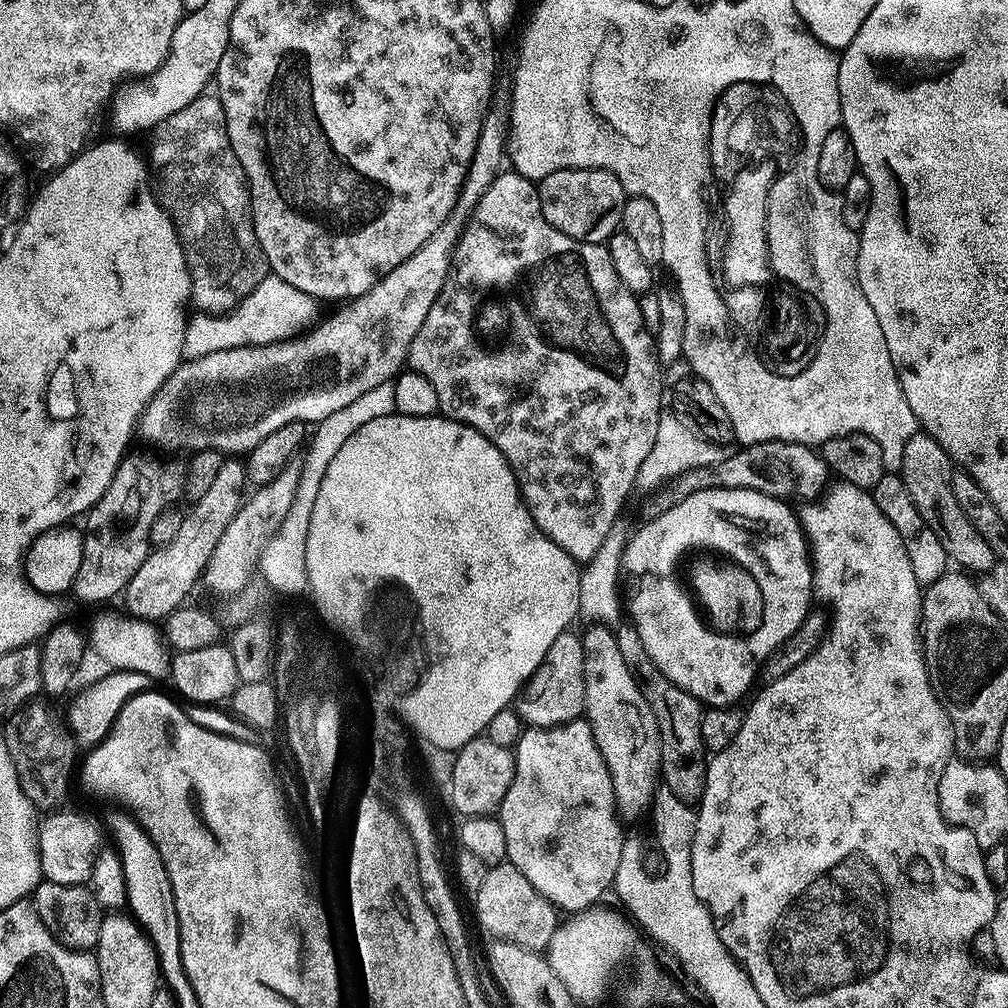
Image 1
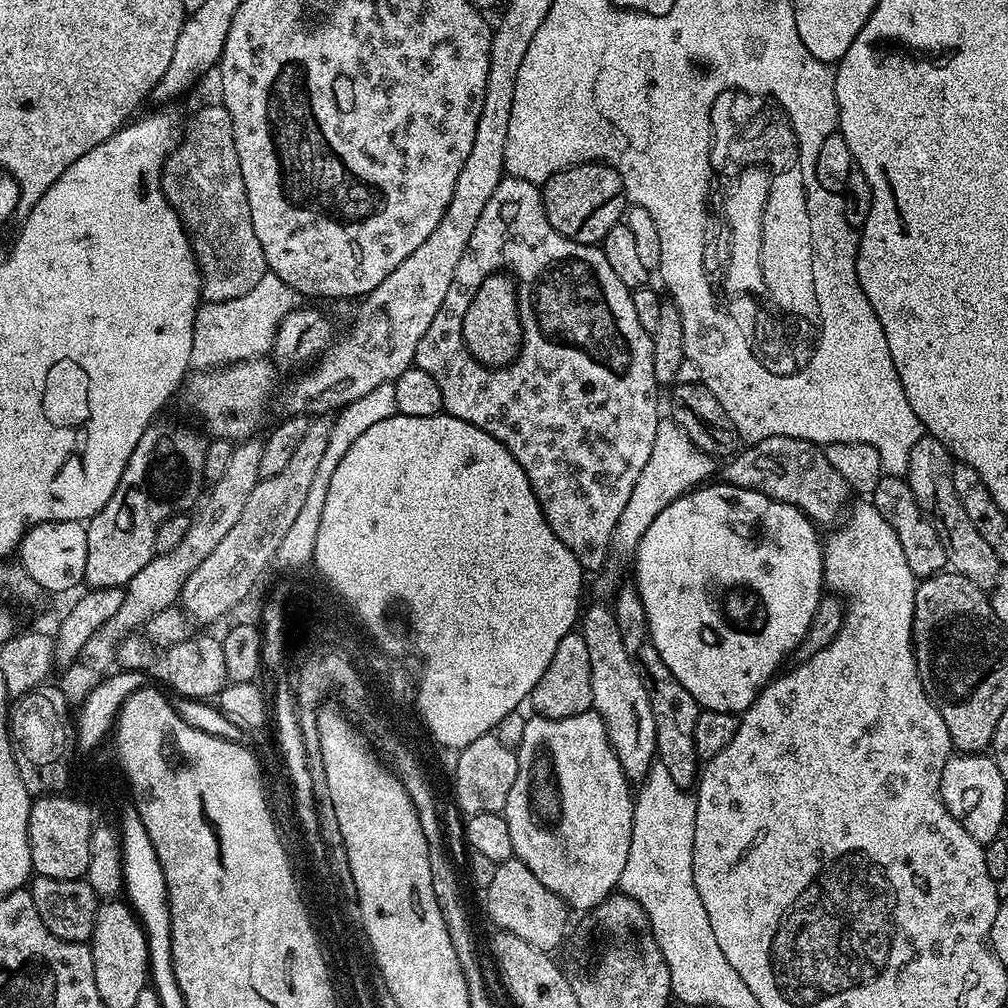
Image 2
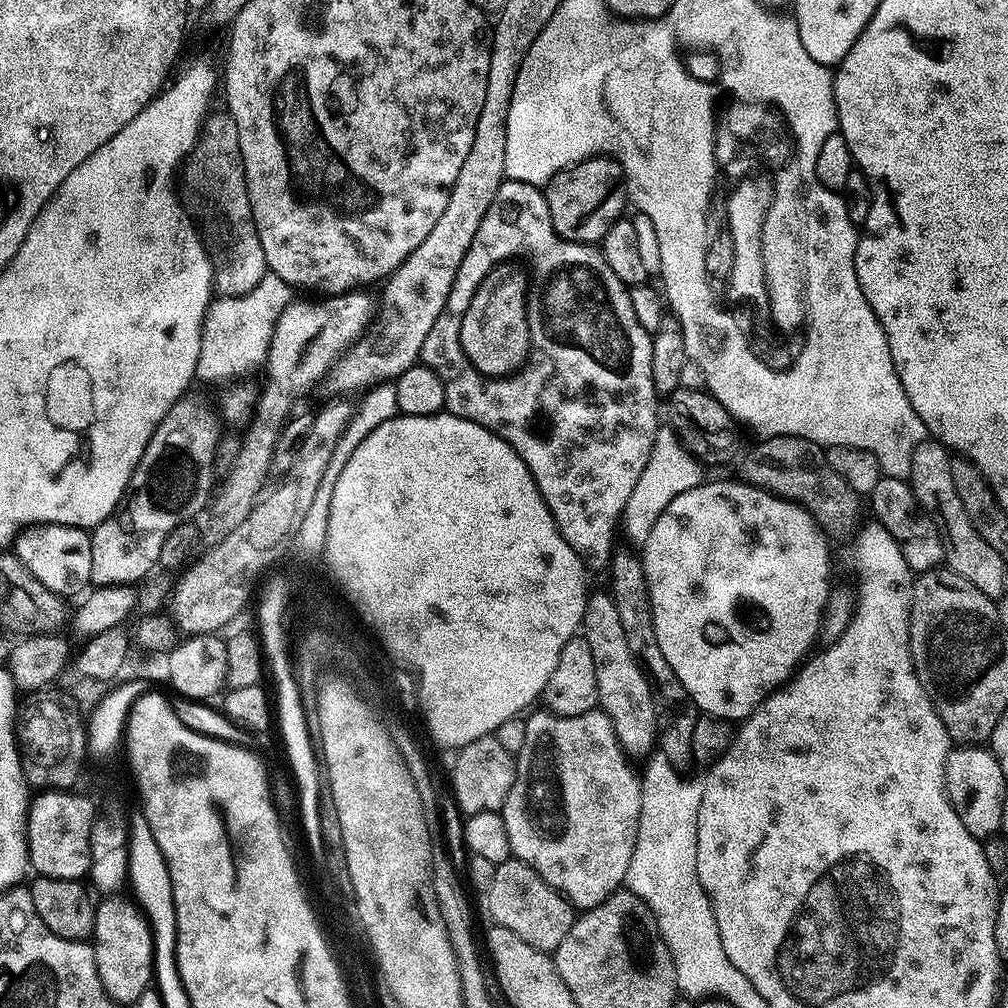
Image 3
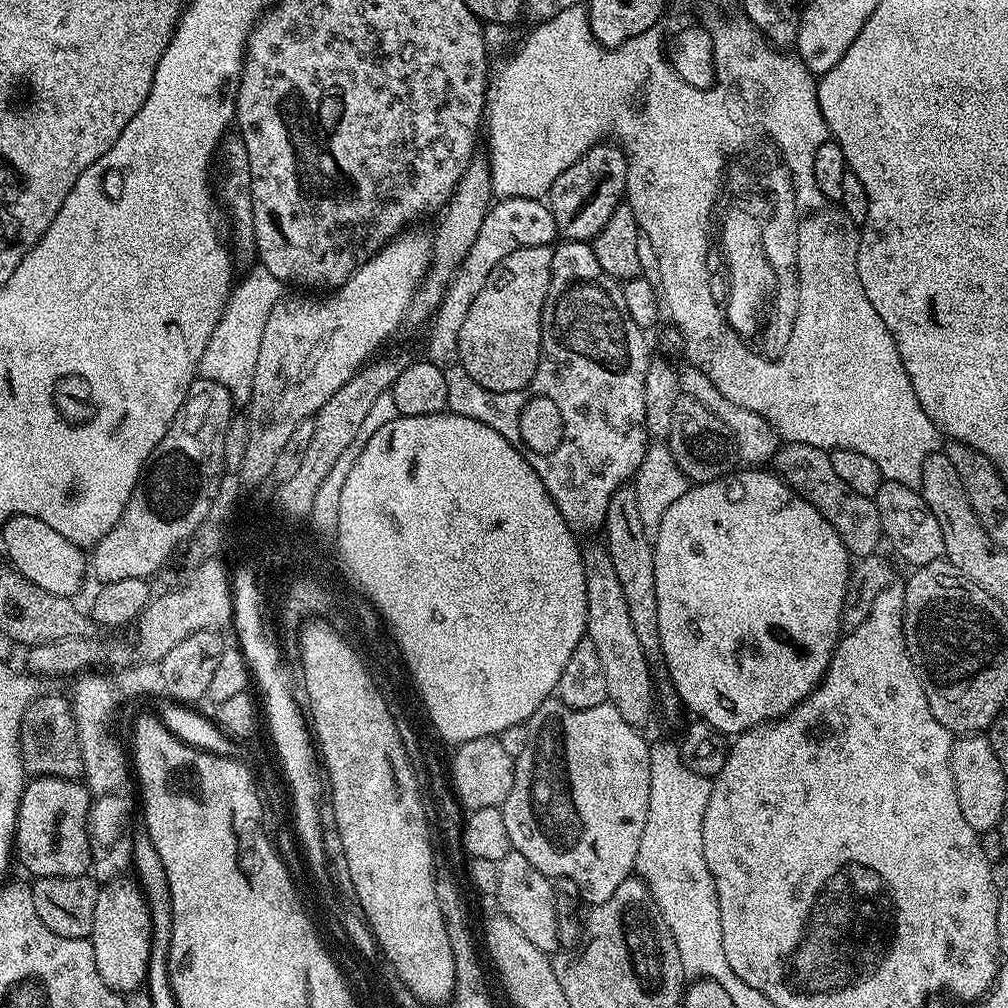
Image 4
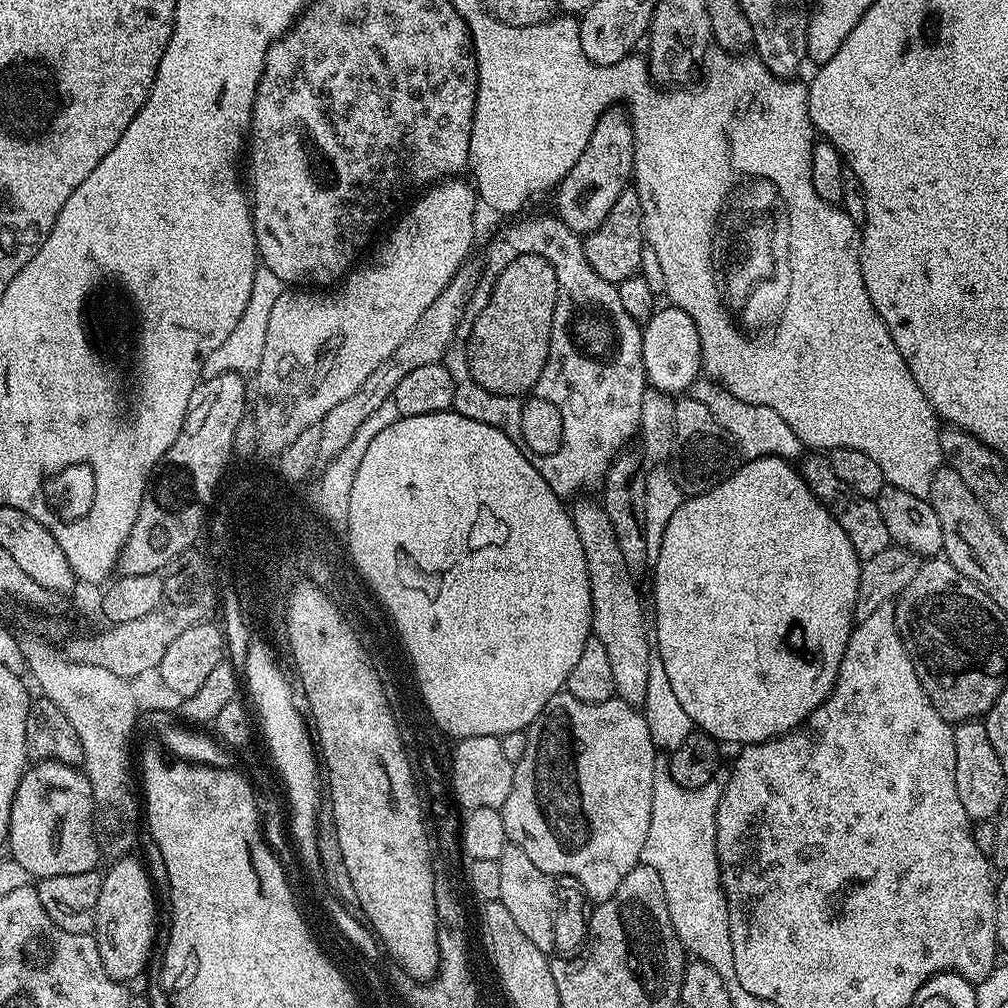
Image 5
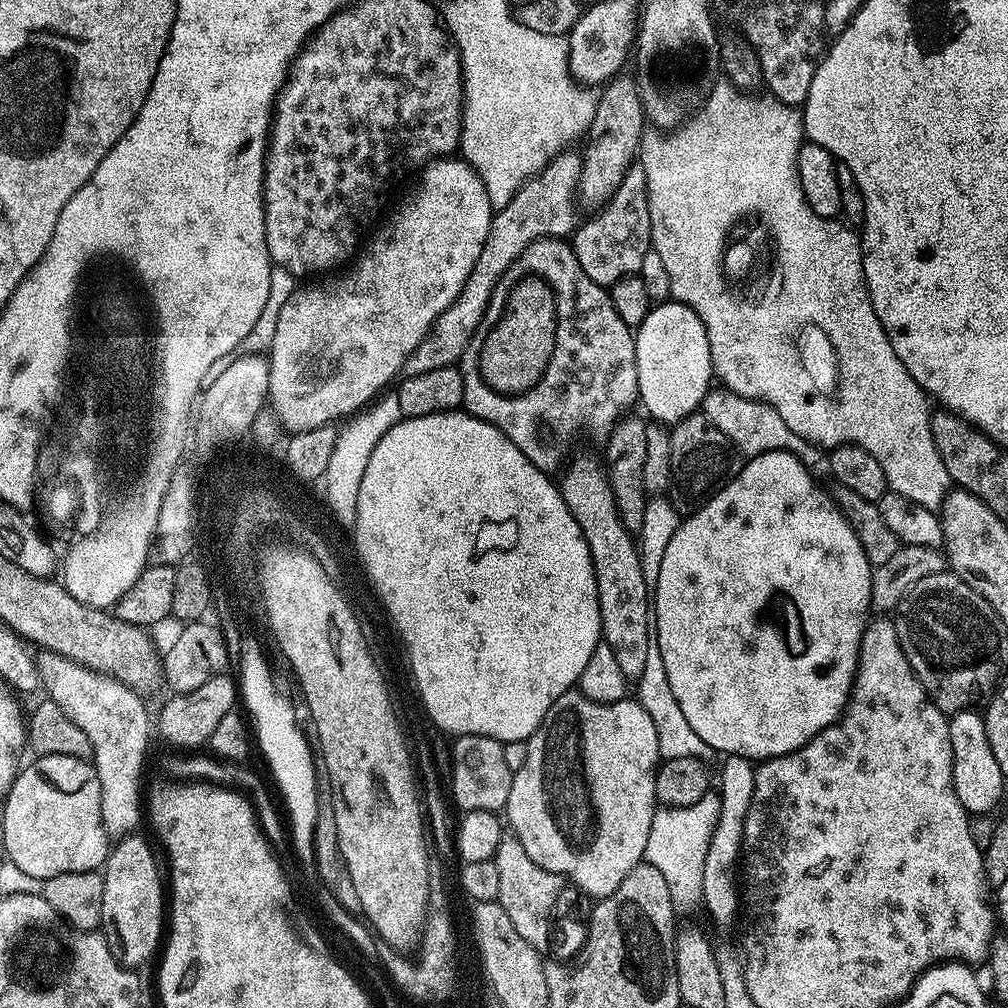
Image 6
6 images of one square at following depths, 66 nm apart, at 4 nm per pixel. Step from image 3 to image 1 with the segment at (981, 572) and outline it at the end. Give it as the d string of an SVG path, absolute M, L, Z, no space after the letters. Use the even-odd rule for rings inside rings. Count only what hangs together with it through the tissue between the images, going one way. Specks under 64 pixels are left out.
M917 430L910 438L910 442L906 442L898 475L906 482L906 490L910 490L914 506L918 506L918 514L922 514L922 518L926 518L926 526L930 526L930 530L938 534L938 539L942 546L946 546L946 554L953 565L972 574L989 573L992 565L997 563L997 558L990 550L990 546L986 546L982 534L978 534L978 530L970 526L970 518L962 514L962 506L958 506L957 500L954 499L953 471L954 465L948 452L942 450L942 446L938 446L938 442L934 442L934 438L927 432Z

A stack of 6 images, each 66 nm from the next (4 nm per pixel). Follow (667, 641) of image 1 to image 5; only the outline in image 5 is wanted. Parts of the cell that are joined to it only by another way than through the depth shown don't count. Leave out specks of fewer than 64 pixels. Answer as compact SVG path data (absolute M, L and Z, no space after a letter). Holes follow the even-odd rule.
M767 456L766 458L758 458L757 460L744 460L737 467L736 471L731 472L724 481L718 486L714 486L709 492L701 492L692 494L681 503L678 510L674 510L674 518L670 518L669 525L666 526L666 534L662 534L662 546L660 553L655 556L654 564L656 564L656 628L654 624L654 652L658 657L658 662L666 670L666 675L670 677L670 687L674 690L678 702L682 702L682 710L686 710L686 714L690 714L693 725L703 735L712 737L717 742L725 740L728 744L736 744L735 746L747 746L749 744L761 744L767 740L775 740L777 736L784 736L790 731L800 727L809 714L818 707L819 704L831 694L836 686L838 678L838 670L842 666L842 658L848 649L848 639L854 627L854 617L856 615L856 599L858 598L858 586L860 585L860 565L862 561L856 555L854 546L850 546L850 538L846 538L846 530L842 530L842 526L838 526L836 519L830 514L830 510L826 510L826 506L822 506L810 490L810 486L804 481L804 477L789 461L783 460L780 456Z

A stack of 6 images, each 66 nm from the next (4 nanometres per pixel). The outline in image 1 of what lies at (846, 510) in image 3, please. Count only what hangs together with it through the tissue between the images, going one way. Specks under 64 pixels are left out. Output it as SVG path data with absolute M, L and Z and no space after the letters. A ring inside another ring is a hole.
M767 440L737 449L737 452L729 456L721 455L708 464L694 466L671 477L657 492L647 495L650 496L646 500L647 515L659 515L678 502L690 498L690 494L711 488L749 488L785 502L791 501L791 496L808 502L821 495L826 486L824 482L830 478L828 463L823 455L807 444Z

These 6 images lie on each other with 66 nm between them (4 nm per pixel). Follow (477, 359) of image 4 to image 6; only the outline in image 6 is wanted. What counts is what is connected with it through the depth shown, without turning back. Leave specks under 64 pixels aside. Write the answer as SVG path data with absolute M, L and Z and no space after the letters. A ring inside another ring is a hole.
M543 277L526 278L520 281L510 292L502 316L479 345L478 370L488 388L500 395L519 395L536 385L549 364L554 350L554 338L557 332L555 293Z

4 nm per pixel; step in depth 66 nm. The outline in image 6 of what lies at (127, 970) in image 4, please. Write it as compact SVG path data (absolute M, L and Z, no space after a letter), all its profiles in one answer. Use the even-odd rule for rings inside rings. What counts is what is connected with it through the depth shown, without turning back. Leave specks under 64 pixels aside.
M140 834L128 835L111 845L108 859L104 861L102 875L104 889L99 931L103 932L110 950L125 968L139 969L139 964L144 964L152 955L157 955L166 932L166 884L165 881L164 884L160 881L160 868L156 865L156 856Z

